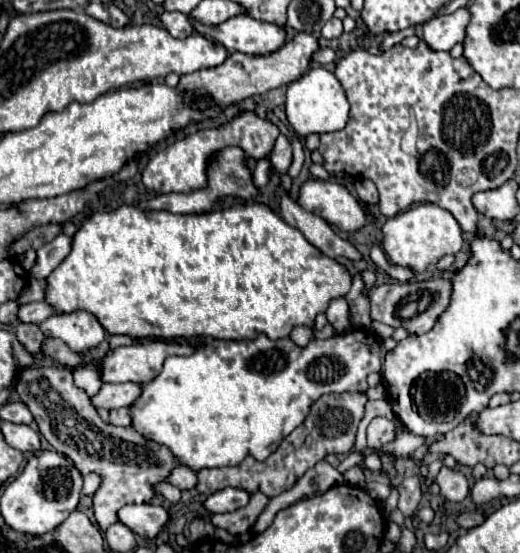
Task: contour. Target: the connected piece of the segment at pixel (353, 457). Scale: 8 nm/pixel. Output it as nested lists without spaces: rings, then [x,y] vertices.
[[[366,448],[366,450],[363,453],[357,452],[356,450],[352,451],[349,456],[340,462],[338,466],[338,471],[341,473],[346,472],[348,468],[352,468],[354,464],[363,464],[365,458],[373,453],[378,453],[374,449]]]

